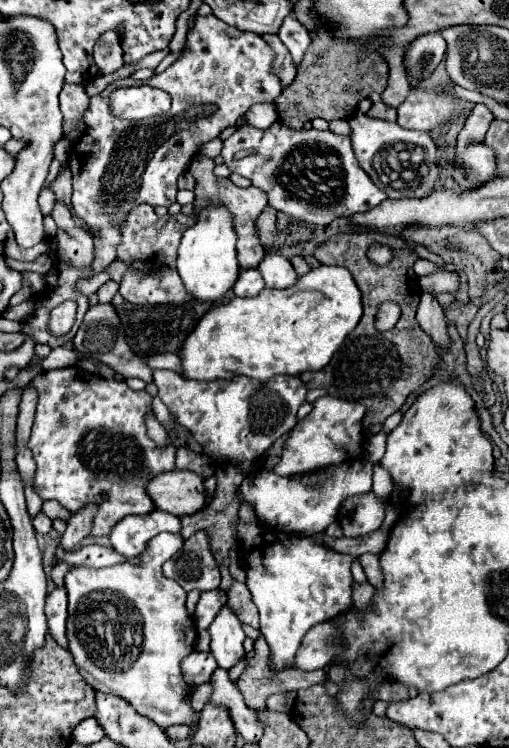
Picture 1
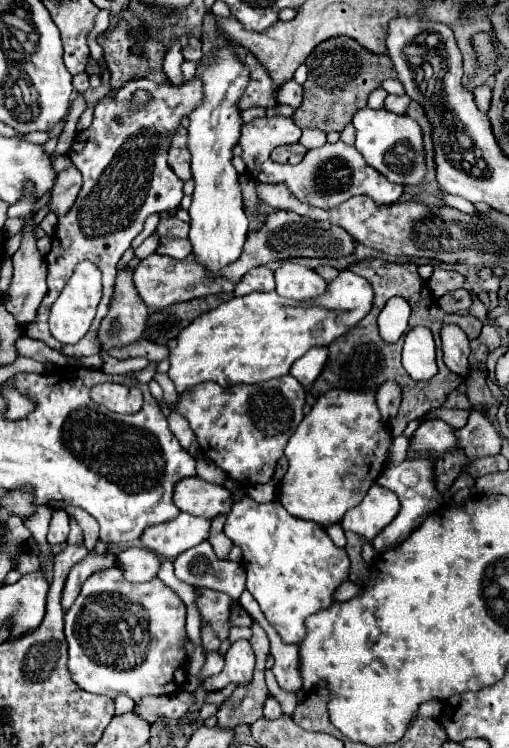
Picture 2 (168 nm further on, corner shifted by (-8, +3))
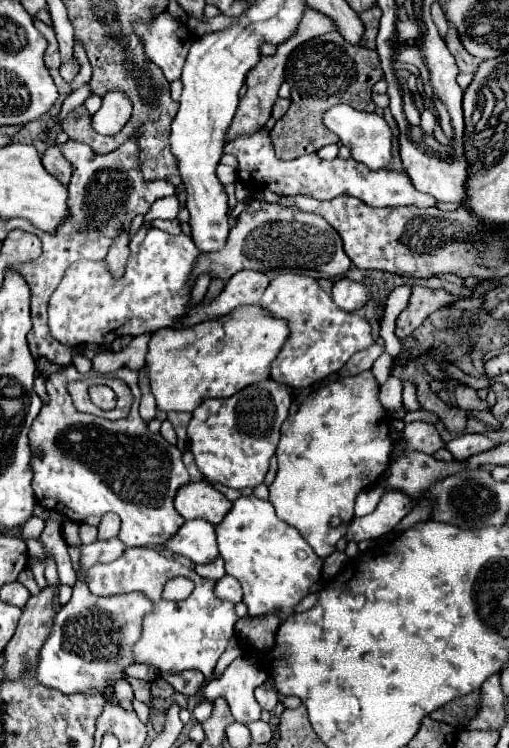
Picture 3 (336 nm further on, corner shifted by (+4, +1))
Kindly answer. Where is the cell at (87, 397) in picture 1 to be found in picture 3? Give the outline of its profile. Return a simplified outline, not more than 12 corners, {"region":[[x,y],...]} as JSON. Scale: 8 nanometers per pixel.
{"region":[[76,367],[46,377],[28,431],[40,507],[126,547],[160,547],[184,523],[178,447],[138,413],[78,413]]}

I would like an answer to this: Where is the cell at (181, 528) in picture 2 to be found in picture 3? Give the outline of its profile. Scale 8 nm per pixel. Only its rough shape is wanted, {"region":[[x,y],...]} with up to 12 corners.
{"region":[[184,521],[164,549],[194,563],[218,555],[214,525]]}

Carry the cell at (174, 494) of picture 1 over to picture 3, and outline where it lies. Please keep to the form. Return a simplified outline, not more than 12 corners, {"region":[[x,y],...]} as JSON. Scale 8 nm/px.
{"region":[[210,483],[180,487],[174,507],[184,519],[216,525],[232,503]]}

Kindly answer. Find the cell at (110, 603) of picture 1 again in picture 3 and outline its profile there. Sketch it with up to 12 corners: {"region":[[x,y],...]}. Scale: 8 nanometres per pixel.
{"region":[[78,579],[36,677],[106,693],[134,663],[152,601]]}

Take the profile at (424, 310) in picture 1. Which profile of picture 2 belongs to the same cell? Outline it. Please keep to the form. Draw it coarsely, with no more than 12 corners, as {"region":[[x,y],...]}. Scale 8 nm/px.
{"region":[[456,325],[442,329],[446,367],[468,377],[470,343]]}

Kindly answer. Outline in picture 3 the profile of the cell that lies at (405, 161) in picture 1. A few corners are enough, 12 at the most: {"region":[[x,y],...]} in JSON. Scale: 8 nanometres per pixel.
{"region":[[336,105],[324,125],[372,171],[392,159],[392,129],[376,113]]}

